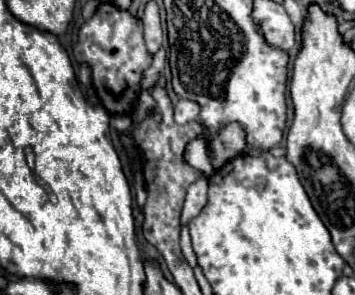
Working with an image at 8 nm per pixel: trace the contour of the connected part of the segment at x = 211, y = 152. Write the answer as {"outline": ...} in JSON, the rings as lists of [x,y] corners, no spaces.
{"outline":[[[236,122],[226,124],[220,130],[220,134],[212,142],[208,142],[208,156],[210,156],[212,164],[214,164],[214,168],[220,168],[228,160],[242,154],[244,146],[246,146],[244,138],[246,138],[246,134]]]}

